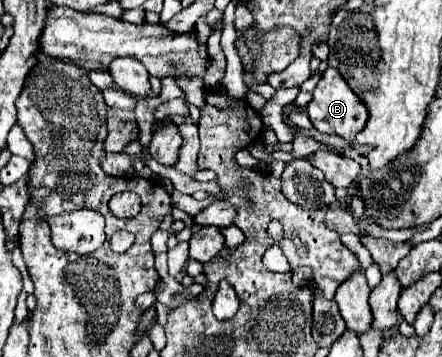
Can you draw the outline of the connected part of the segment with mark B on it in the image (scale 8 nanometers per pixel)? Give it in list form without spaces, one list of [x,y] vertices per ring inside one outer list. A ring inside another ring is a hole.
[[[328,68],[318,86],[314,88],[314,94],[312,94],[312,100],[308,102],[306,106],[306,112],[310,116],[310,122],[312,126],[318,130],[318,132],[324,132],[324,134],[338,134],[346,140],[354,140],[356,134],[364,128],[366,124],[366,106],[358,100],[358,96],[350,90],[350,86],[346,84],[346,80],[342,80],[340,72],[334,70],[334,68]]]

